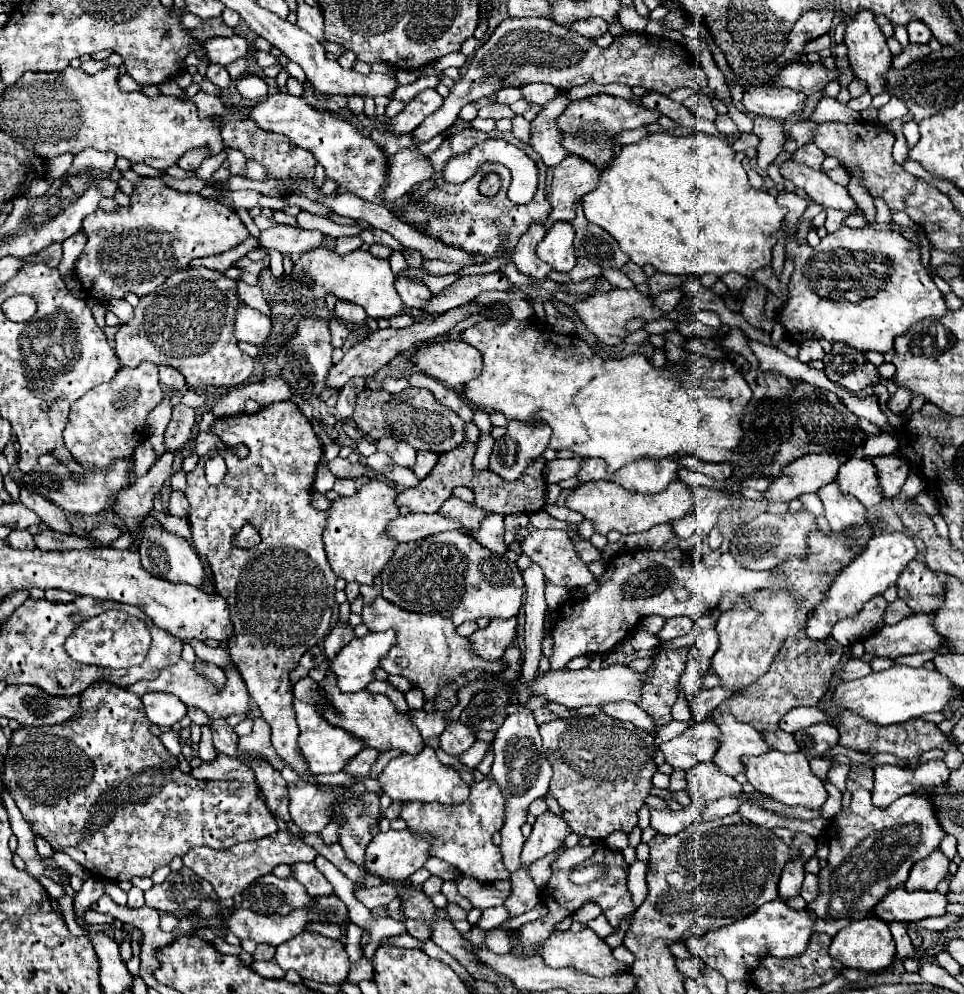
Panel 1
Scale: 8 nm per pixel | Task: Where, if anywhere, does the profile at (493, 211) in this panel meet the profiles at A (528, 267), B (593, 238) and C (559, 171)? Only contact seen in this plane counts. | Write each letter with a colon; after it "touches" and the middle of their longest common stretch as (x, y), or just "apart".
A: touches (523, 233)
B: apart
C: touches (545, 196)

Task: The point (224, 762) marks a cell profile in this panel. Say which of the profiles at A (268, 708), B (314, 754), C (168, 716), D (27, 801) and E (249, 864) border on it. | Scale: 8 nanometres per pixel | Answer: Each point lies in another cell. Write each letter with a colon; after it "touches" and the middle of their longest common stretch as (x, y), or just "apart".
A: apart
B: apart
C: apart
D: touches (221, 780)
E: apart

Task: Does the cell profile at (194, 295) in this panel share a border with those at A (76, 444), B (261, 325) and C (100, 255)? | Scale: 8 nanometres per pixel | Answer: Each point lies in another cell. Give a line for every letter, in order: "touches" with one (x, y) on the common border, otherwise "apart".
A: touches (141, 363)
B: touches (233, 322)
C: touches (164, 281)

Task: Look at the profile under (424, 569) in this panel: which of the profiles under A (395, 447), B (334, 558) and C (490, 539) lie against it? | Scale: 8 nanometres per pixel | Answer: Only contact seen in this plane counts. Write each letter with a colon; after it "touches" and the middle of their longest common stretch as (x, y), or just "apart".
A: apart
B: touches (388, 559)
C: touches (487, 547)

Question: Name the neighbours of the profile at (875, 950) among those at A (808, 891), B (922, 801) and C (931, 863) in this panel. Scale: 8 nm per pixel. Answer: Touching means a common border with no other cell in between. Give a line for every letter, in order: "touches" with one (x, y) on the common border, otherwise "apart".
A: apart
B: touches (850, 923)
C: apart

